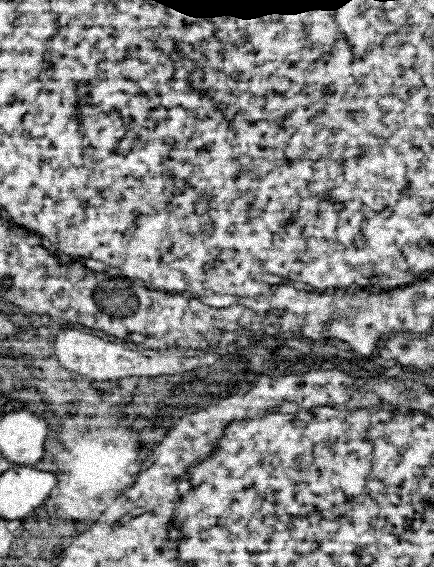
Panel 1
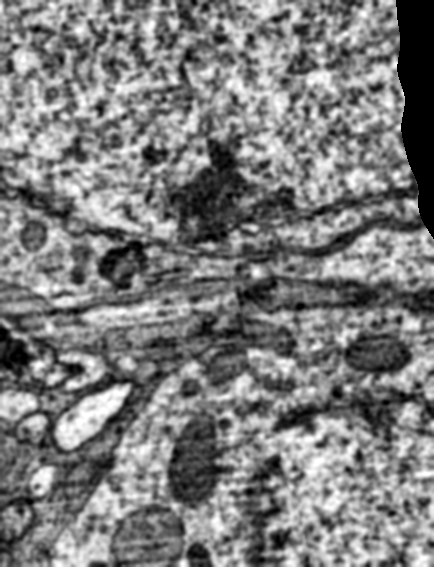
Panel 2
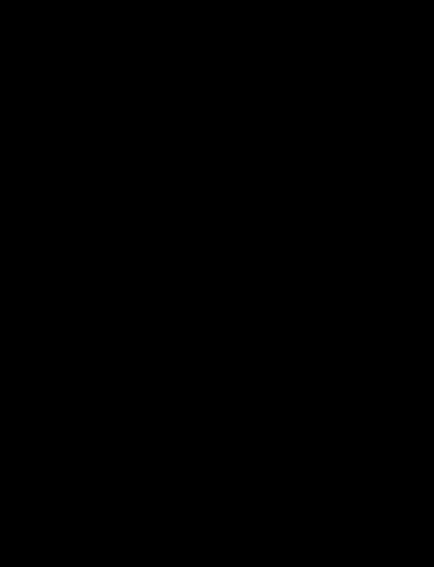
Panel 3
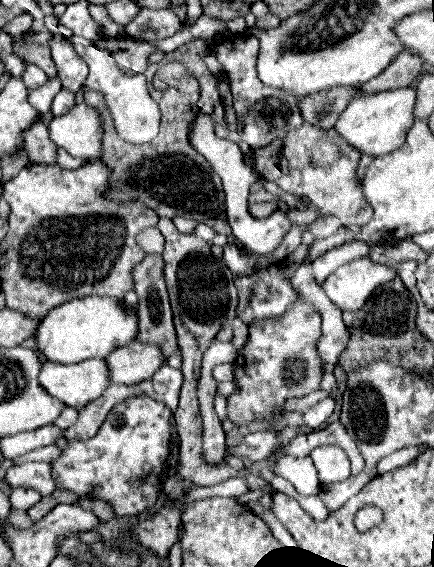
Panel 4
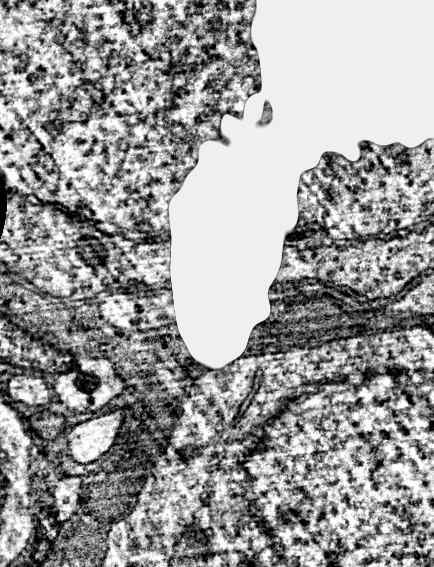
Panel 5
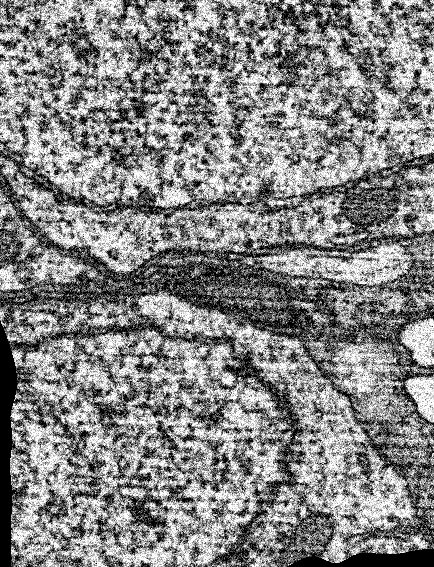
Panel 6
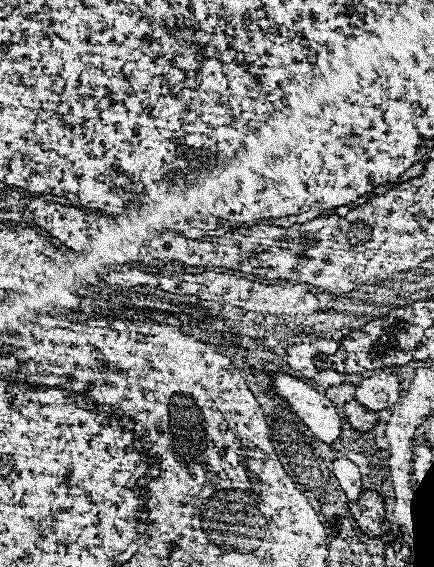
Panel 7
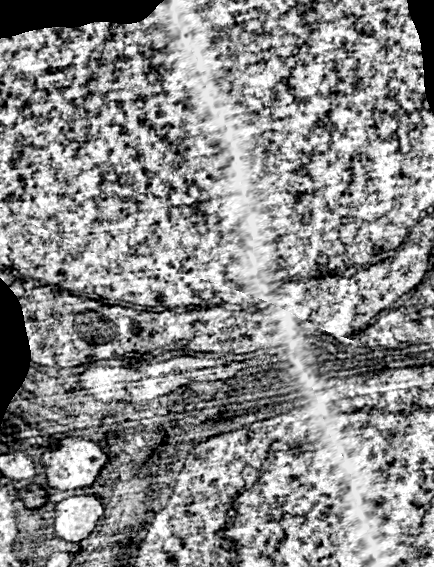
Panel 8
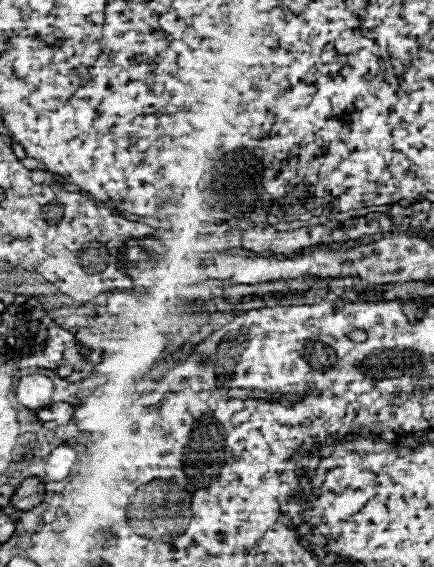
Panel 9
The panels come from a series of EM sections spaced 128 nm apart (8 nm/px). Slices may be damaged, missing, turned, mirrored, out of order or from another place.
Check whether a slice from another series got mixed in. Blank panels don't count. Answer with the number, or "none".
4

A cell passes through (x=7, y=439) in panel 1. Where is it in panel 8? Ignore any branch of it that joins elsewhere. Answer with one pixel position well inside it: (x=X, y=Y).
(x=74, y=463)

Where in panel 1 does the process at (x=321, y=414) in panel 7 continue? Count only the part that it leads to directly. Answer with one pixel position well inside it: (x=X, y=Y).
(x=21, y=490)

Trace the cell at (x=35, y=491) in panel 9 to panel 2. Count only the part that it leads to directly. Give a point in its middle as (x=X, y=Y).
(x=15, y=521)

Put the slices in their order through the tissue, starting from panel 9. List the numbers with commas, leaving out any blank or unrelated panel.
9, 2, 7, 5, 8, 6, 1

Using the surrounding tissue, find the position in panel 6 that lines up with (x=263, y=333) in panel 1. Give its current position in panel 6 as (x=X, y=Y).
(x=229, y=257)

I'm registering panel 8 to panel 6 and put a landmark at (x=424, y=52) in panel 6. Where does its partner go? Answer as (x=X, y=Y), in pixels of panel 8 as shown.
(x=8, y=175)

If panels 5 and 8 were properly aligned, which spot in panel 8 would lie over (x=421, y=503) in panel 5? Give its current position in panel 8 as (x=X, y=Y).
(x=413, y=545)

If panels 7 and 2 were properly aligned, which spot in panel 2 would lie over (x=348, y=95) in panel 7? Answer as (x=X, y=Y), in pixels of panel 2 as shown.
(x=48, y=113)

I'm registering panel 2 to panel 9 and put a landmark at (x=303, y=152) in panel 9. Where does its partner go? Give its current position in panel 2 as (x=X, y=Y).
(x=270, y=148)

